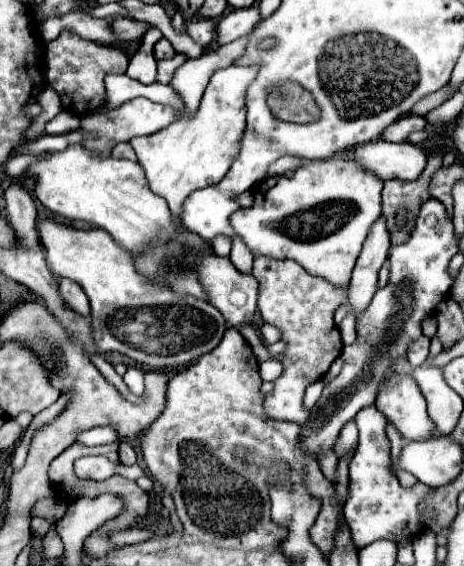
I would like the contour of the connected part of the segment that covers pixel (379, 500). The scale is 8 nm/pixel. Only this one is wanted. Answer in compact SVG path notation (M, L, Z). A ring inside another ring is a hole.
M364 408L356 416L356 426L360 430L358 450L350 462L350 496L344 504L344 516L350 524L354 542L358 548L364 548L376 540L392 540L400 542L406 536L418 536L420 530L424 532L420 502L428 486L416 484L412 488L400 486L396 476L390 476L390 440L386 436L386 416L372 408Z

